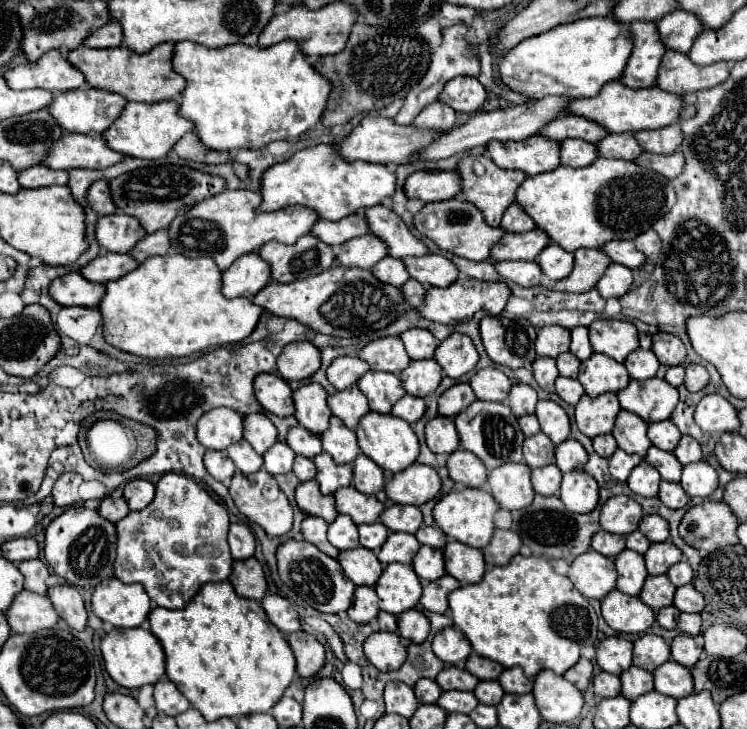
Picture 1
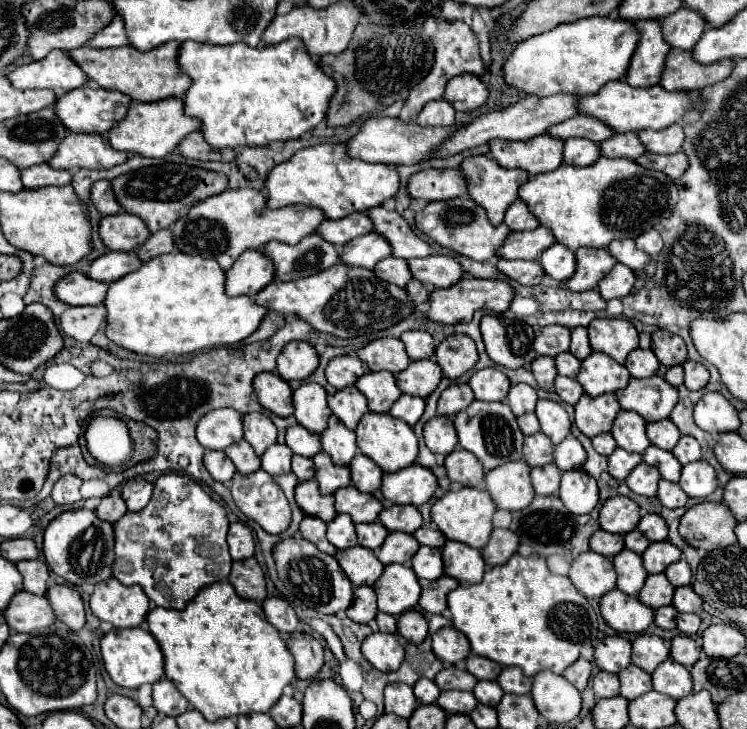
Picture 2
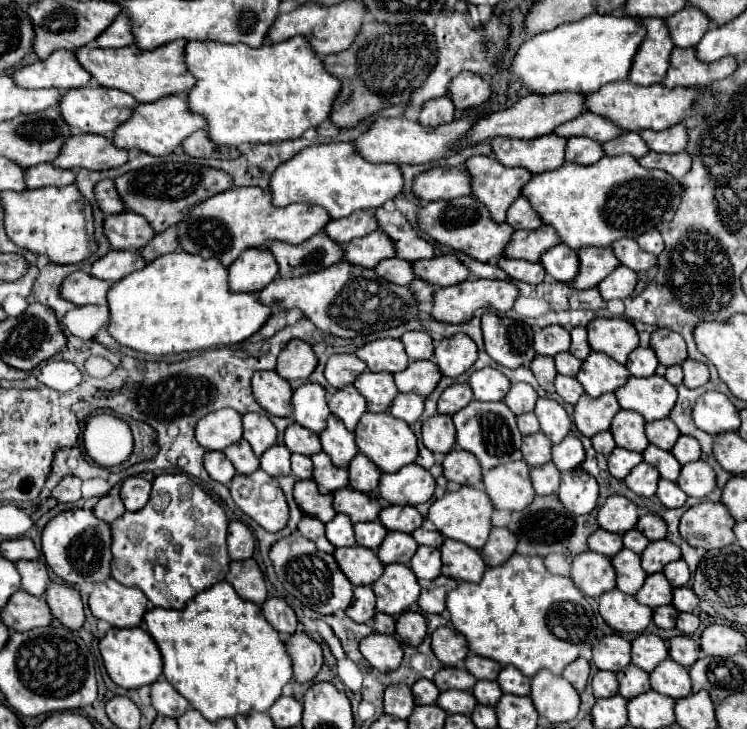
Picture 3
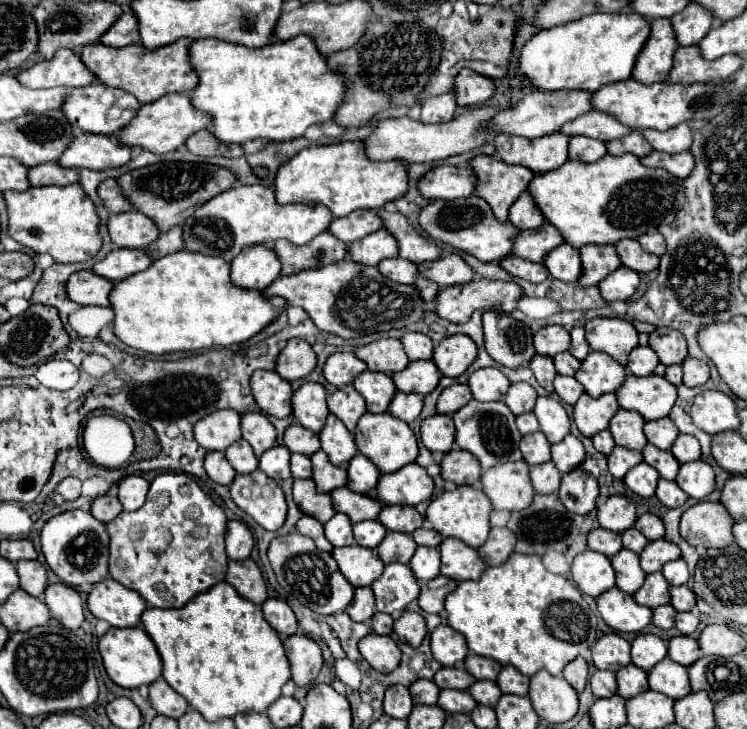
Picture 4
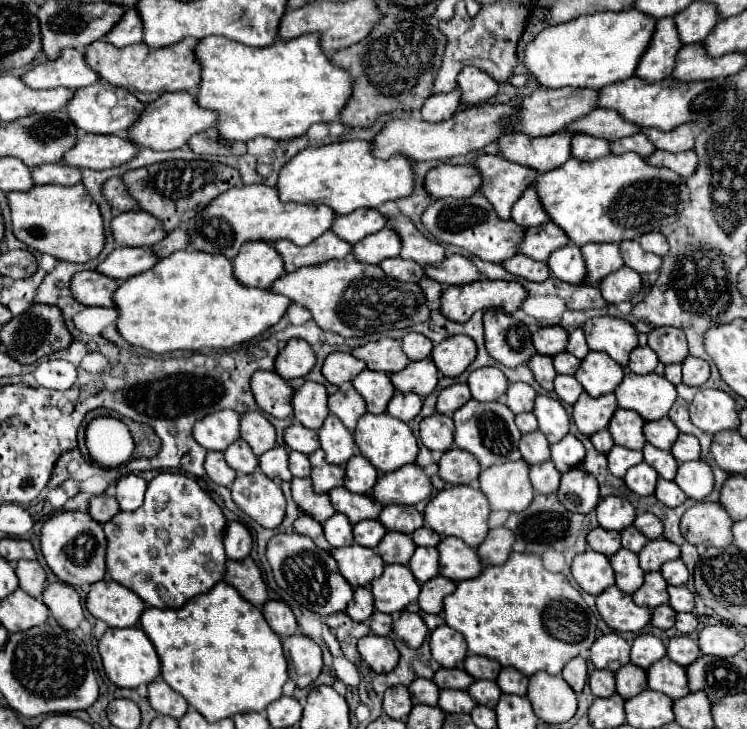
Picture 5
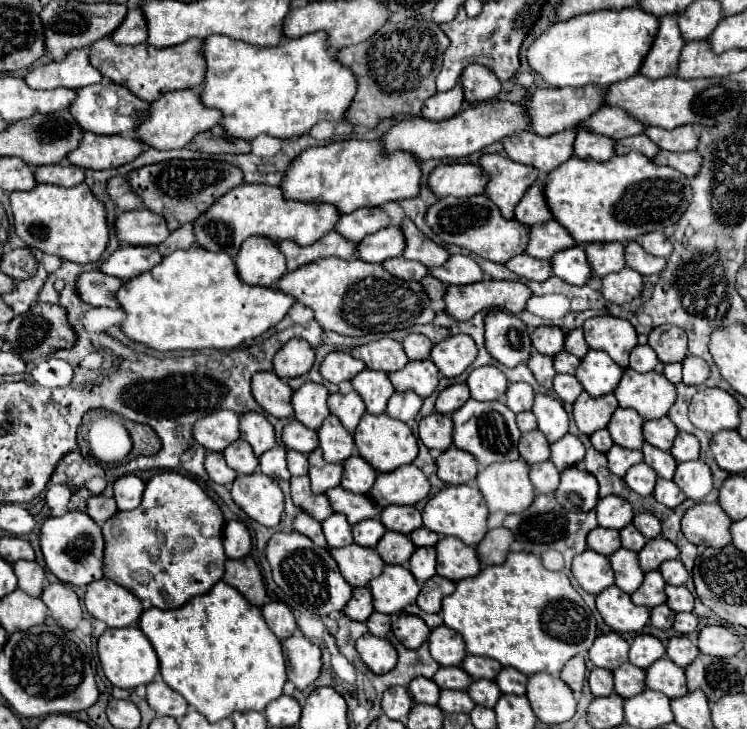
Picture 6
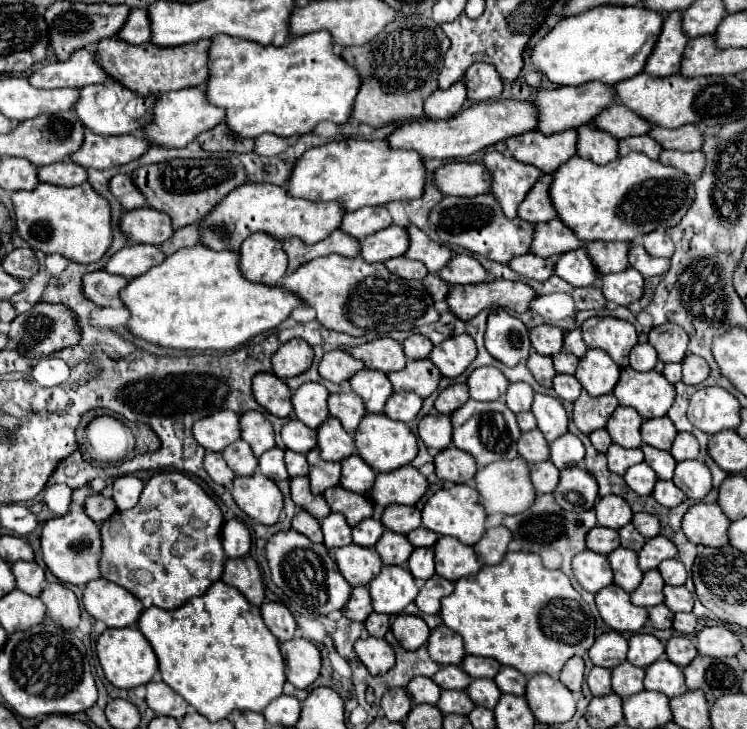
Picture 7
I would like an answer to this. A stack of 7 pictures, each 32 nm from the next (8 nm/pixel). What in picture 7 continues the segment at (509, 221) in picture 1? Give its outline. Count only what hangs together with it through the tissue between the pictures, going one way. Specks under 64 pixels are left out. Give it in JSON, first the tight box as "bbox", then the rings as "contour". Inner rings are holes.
{"bbox":[518,174,556,222],"contour":[[[544,174],[528,192],[524,202],[518,208],[518,218],[526,222],[548,222],[556,218],[556,212],[552,208],[550,196],[548,196],[548,186],[552,182],[550,174]]]}

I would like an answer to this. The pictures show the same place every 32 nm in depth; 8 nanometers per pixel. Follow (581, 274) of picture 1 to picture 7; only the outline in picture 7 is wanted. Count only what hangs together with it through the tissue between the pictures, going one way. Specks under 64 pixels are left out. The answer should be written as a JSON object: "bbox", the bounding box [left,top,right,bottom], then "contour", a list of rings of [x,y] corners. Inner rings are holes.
{"bbox":[586,242,628,274],"contour":[[[588,242],[586,252],[596,266],[598,274],[622,272],[628,268],[628,246],[626,244],[608,244],[608,242]]]}

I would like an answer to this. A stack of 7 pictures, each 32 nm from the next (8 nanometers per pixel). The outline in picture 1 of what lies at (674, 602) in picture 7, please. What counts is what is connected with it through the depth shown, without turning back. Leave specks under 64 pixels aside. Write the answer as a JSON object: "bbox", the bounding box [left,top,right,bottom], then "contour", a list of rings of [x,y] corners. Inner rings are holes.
{"bbox":[674,584,706,612],"contour":[[[692,584],[688,586],[680,586],[676,590],[676,596],[674,596],[674,606],[680,610],[680,612],[702,612],[704,606],[706,606],[706,600],[700,592],[696,592],[696,588]]]}

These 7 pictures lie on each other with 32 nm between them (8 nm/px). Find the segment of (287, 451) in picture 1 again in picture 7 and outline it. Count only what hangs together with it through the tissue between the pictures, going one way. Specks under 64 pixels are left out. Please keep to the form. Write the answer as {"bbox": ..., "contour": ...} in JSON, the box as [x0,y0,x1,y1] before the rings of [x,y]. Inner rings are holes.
{"bbox":[258,446,290,480],"contour":[[[278,446],[264,452],[258,458],[258,468],[270,480],[286,480],[286,478],[290,478],[288,472],[286,472],[286,464],[284,464],[284,450],[278,448]]]}

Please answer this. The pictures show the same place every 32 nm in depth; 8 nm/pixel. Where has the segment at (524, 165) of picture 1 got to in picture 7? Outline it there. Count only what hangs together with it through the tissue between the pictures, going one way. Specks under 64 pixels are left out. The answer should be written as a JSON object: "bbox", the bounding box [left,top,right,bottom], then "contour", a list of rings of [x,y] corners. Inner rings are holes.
{"bbox":[504,128,578,174],"contour":[[[572,128],[550,136],[532,130],[512,136],[504,142],[512,158],[540,168],[542,174],[552,174],[560,164],[576,154],[576,136],[578,132]]]}

